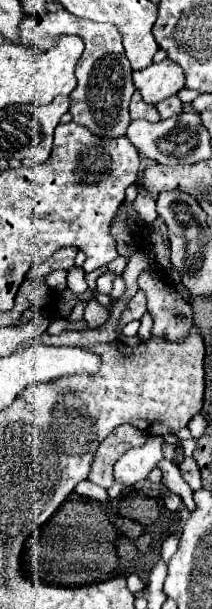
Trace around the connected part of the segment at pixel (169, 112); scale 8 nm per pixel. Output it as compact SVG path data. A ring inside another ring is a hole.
M170 96L170 98L162 100L162 102L158 102L158 104L156 104L156 108L158 108L158 112L160 112L162 120L168 120L168 118L178 116L178 114L182 112L182 102L180 102L180 98L178 98L178 96Z

